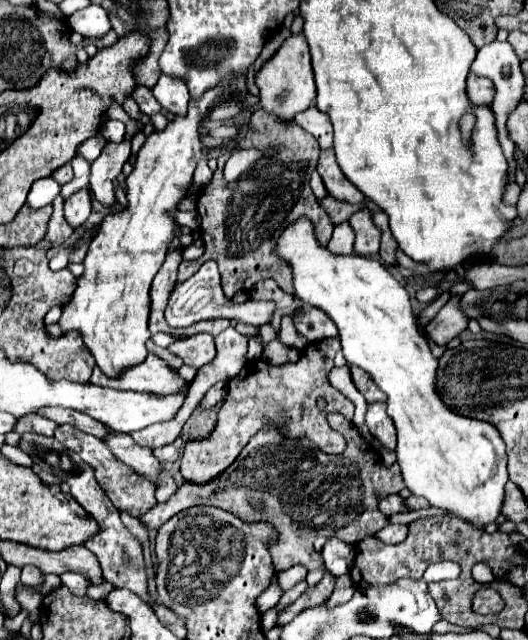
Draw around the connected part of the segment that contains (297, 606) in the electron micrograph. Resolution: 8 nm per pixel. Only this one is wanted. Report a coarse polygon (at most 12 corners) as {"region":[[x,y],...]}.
{"region":[[333,576],[305,590],[281,616],[277,624],[289,624],[295,614],[321,606],[333,592]]}

